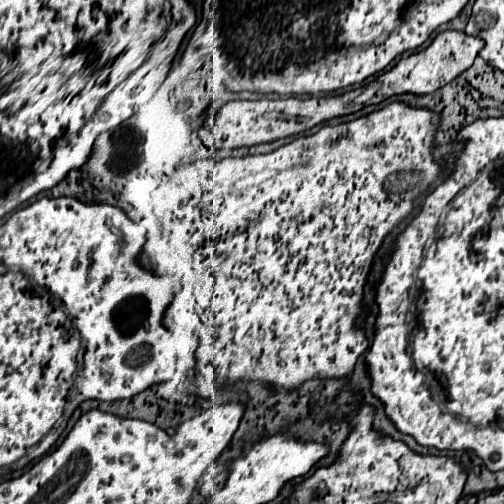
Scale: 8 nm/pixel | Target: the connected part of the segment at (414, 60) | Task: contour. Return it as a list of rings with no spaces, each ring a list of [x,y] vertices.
[[[457,30],[439,32],[435,36],[435,40],[425,50],[419,50],[419,52],[413,52],[413,54],[403,54],[403,58],[391,70],[387,70],[383,74],[383,78],[381,78],[383,86],[377,92],[377,98],[373,98],[373,102],[377,104],[377,102],[381,102],[381,100],[385,100],[393,94],[403,94],[403,92],[413,92],[413,94],[435,92],[437,88],[445,86],[447,82],[451,82],[453,78],[463,74],[473,64],[477,52],[483,46],[485,46],[485,42],[481,38],[467,36],[465,32],[457,32]]]

